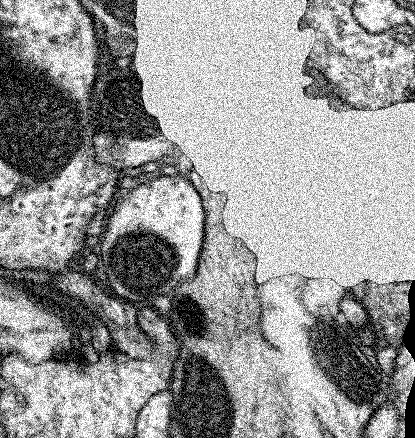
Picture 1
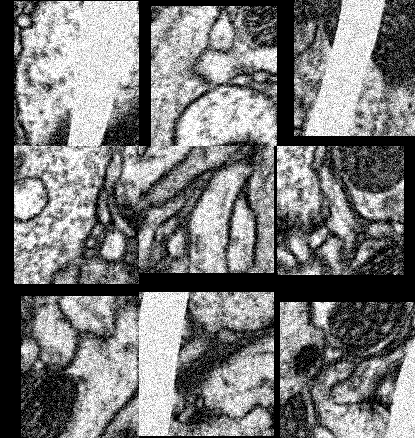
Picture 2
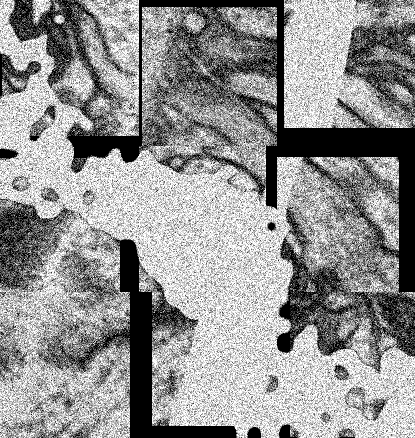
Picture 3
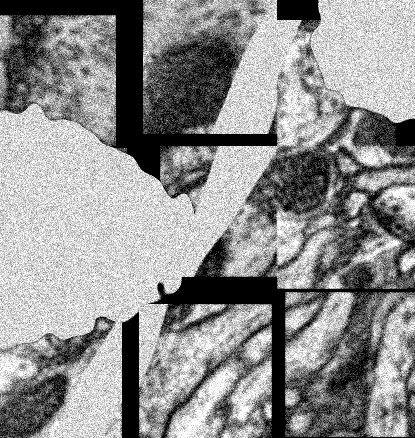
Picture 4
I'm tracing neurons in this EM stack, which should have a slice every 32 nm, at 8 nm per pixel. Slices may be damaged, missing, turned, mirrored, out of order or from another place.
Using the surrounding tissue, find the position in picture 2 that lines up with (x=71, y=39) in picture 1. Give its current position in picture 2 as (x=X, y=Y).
(x=32, y=87)

